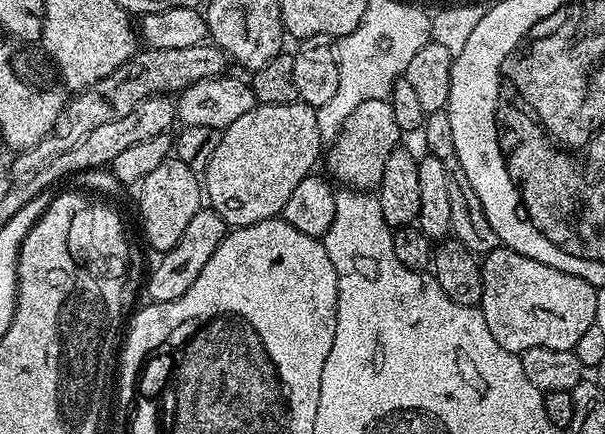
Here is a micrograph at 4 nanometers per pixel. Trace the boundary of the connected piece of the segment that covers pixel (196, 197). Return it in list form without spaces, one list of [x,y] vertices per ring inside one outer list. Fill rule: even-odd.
[[[169,157],[158,165],[158,169],[146,173],[146,177],[138,184],[140,191],[140,223],[144,226],[144,239],[150,246],[156,250],[156,253],[163,253],[174,249],[178,245],[178,237],[182,237],[186,225],[194,218],[194,213],[202,210],[202,179],[197,172],[190,169],[182,160],[175,157]]]

